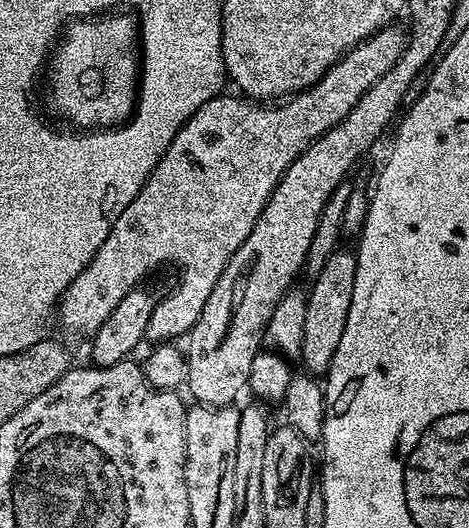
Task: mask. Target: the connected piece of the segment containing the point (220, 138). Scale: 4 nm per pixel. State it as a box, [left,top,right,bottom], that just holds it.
[57,24,405,336]

